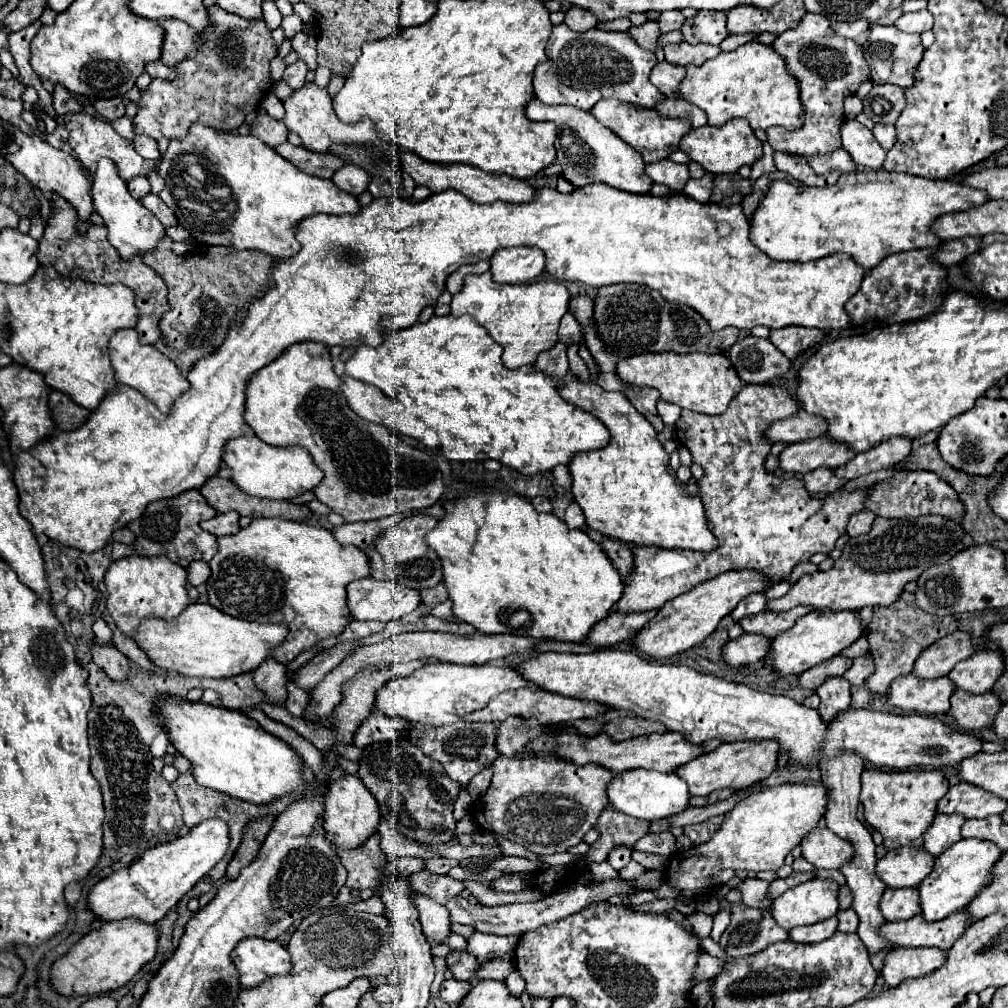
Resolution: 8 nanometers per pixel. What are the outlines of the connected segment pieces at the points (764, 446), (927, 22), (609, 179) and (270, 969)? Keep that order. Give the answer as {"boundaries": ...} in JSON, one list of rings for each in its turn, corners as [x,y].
{"boundaries":[[[[745,384],[719,416],[681,410],[681,418],[675,424],[677,438],[689,448],[693,462],[705,470],[697,484],[711,530],[721,540],[721,546],[713,552],[691,554],[683,550],[633,548],[635,576],[631,576],[631,584],[625,584],[625,594],[617,602],[621,612],[661,608],[675,596],[729,570],[751,568],[781,580],[789,576],[795,564],[807,562],[817,552],[827,554],[835,548],[837,538],[845,534],[849,518],[863,510],[869,492],[867,488],[855,492],[837,490],[815,500],[807,494],[803,480],[779,478],[765,470],[765,460],[773,446],[765,438],[765,430],[773,422],[793,416],[797,410],[799,404],[789,390],[775,384]]],[[[921,10],[921,12],[913,12],[913,14],[903,14],[895,26],[903,32],[925,32],[925,30],[931,30],[933,28],[933,16],[929,10]]],[[[533,98],[527,104],[527,118],[557,122],[557,164],[561,166],[561,176],[575,188],[603,182],[611,188],[631,194],[649,194],[653,180],[645,174],[645,162],[639,152],[623,142],[615,132],[605,128],[591,112],[583,112],[575,106],[547,106],[541,100]]],[[[243,938],[231,952],[231,960],[239,972],[239,982],[245,988],[255,988],[265,978],[291,970],[289,952],[275,940]]]]}

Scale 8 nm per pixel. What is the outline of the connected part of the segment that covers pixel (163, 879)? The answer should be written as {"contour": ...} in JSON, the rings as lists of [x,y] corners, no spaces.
{"contour":[[[219,818],[205,820],[199,826],[191,828],[187,836],[143,852],[141,858],[137,858],[129,870],[121,868],[99,880],[97,886],[89,890],[87,908],[101,922],[137,918],[147,924],[155,924],[225,856],[227,844],[227,824]]]}

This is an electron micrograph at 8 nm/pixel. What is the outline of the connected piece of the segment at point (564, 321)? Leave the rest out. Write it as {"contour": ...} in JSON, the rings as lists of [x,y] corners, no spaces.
{"contour":[[[567,312],[561,318],[561,326],[559,326],[559,342],[571,346],[571,344],[581,344],[581,324],[575,320],[575,316],[571,312]]]}

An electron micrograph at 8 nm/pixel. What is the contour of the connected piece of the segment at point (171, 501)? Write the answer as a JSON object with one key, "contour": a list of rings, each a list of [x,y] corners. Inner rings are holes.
{"contour":[[[187,490],[179,496],[151,502],[141,518],[133,520],[129,528],[135,532],[135,552],[139,556],[167,556],[175,564],[187,568],[193,560],[209,562],[217,554],[217,538],[201,530],[199,522],[213,518],[217,512],[207,504],[199,490]]]}

